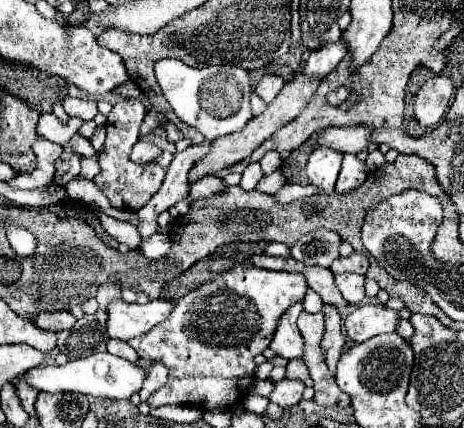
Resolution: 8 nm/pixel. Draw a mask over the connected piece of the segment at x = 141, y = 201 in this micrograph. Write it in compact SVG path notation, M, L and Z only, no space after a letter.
M130 97L130 99L120 99L110 115L108 115L108 121L106 121L106 141L104 141L104 147L100 151L100 175L94 177L94 183L98 185L98 189L108 197L110 205L116 207L116 209L122 209L122 211L138 211L142 209L150 197L160 189L164 177L166 177L166 169L160 167L156 161L152 163L134 163L130 161L130 151L132 151L132 145L138 141L138 129L140 129L140 123L146 115L146 107L142 105L142 101L138 97Z

